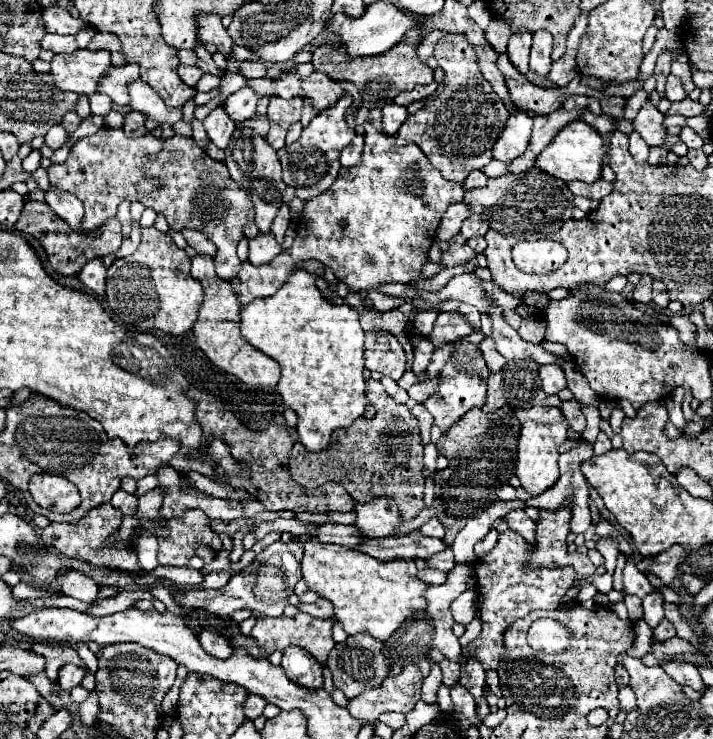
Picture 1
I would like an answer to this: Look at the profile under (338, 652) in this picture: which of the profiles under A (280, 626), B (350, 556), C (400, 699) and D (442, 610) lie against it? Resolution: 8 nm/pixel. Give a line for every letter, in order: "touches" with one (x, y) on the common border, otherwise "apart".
A: touches (329, 653)
B: touches (368, 633)
C: touches (369, 688)
D: touches (383, 655)

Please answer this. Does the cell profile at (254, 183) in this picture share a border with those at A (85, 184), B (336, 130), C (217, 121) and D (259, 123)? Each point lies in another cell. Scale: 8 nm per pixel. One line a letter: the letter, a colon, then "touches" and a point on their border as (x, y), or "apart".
A: touches (241, 187)
B: touches (281, 173)
C: touches (229, 137)
D: touches (251, 129)

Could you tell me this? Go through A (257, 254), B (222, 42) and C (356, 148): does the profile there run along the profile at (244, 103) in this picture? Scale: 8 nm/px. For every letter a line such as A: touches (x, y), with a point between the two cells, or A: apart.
A: apart
B: apart
C: apart

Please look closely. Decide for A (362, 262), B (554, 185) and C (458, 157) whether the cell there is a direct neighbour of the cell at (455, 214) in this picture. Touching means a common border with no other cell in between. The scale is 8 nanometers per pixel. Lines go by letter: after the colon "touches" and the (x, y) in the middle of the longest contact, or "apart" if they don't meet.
A: touches (442, 216)
B: touches (467, 206)
C: apart

